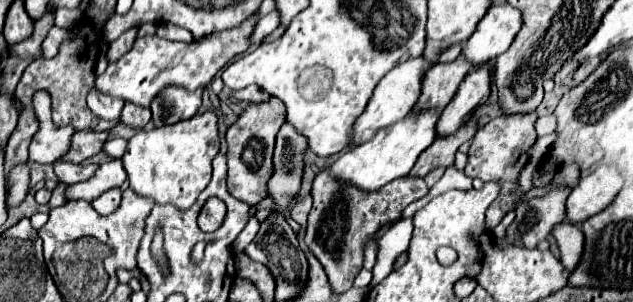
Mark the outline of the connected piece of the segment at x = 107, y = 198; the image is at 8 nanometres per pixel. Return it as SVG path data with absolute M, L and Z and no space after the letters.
M111 188L103 192L99 198L91 202L91 206L101 215L107 215L115 211L121 202L121 188Z

